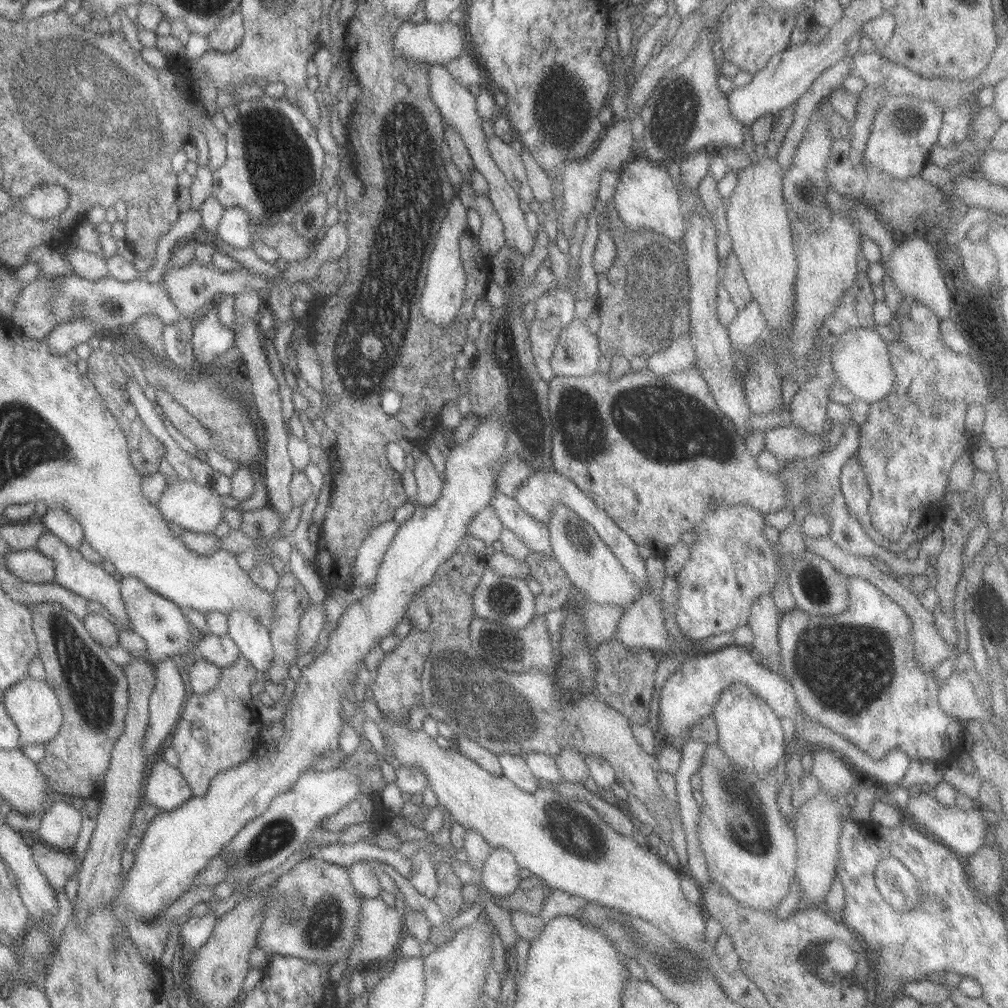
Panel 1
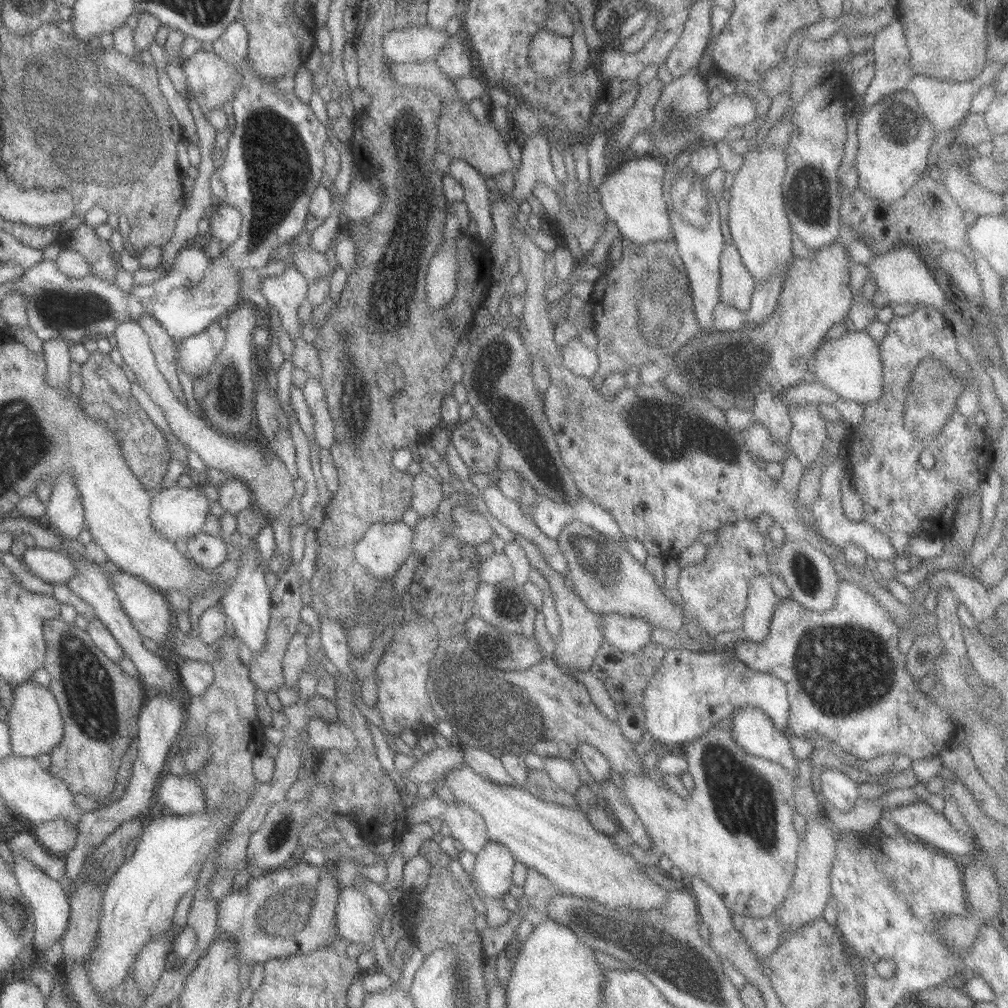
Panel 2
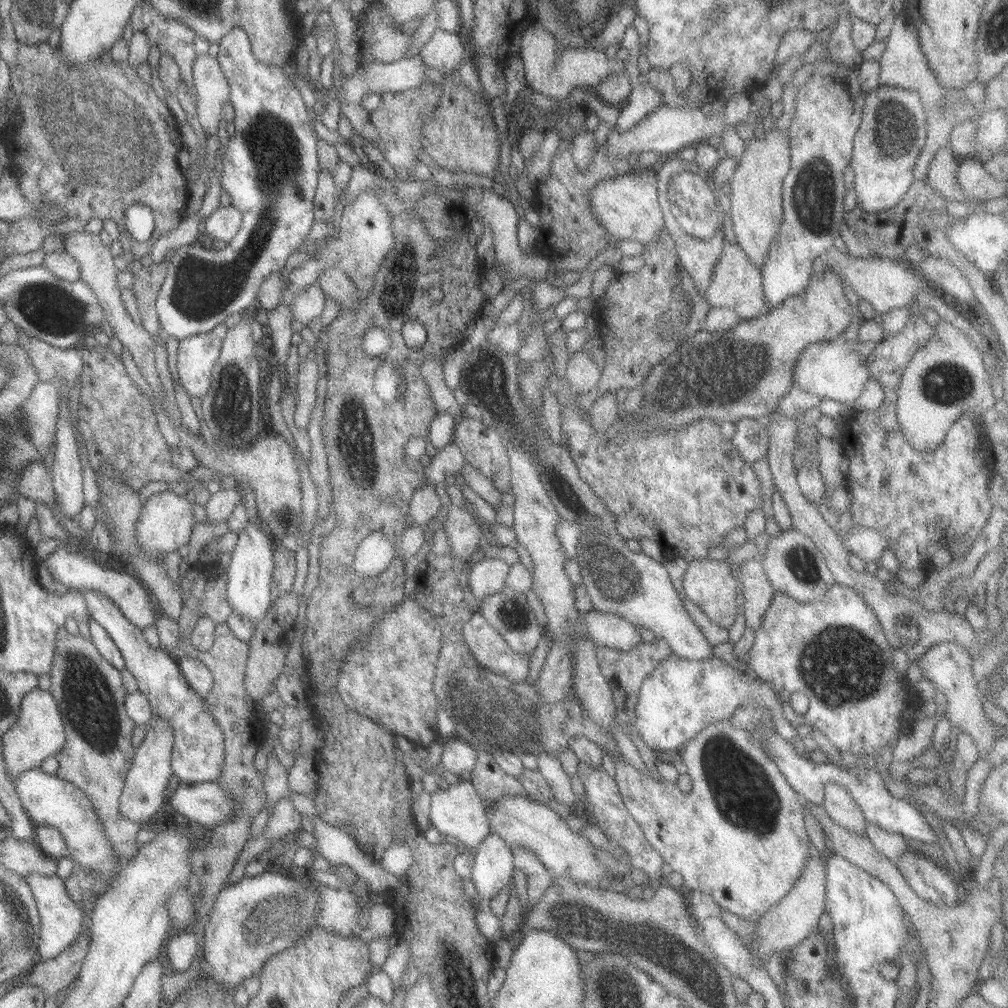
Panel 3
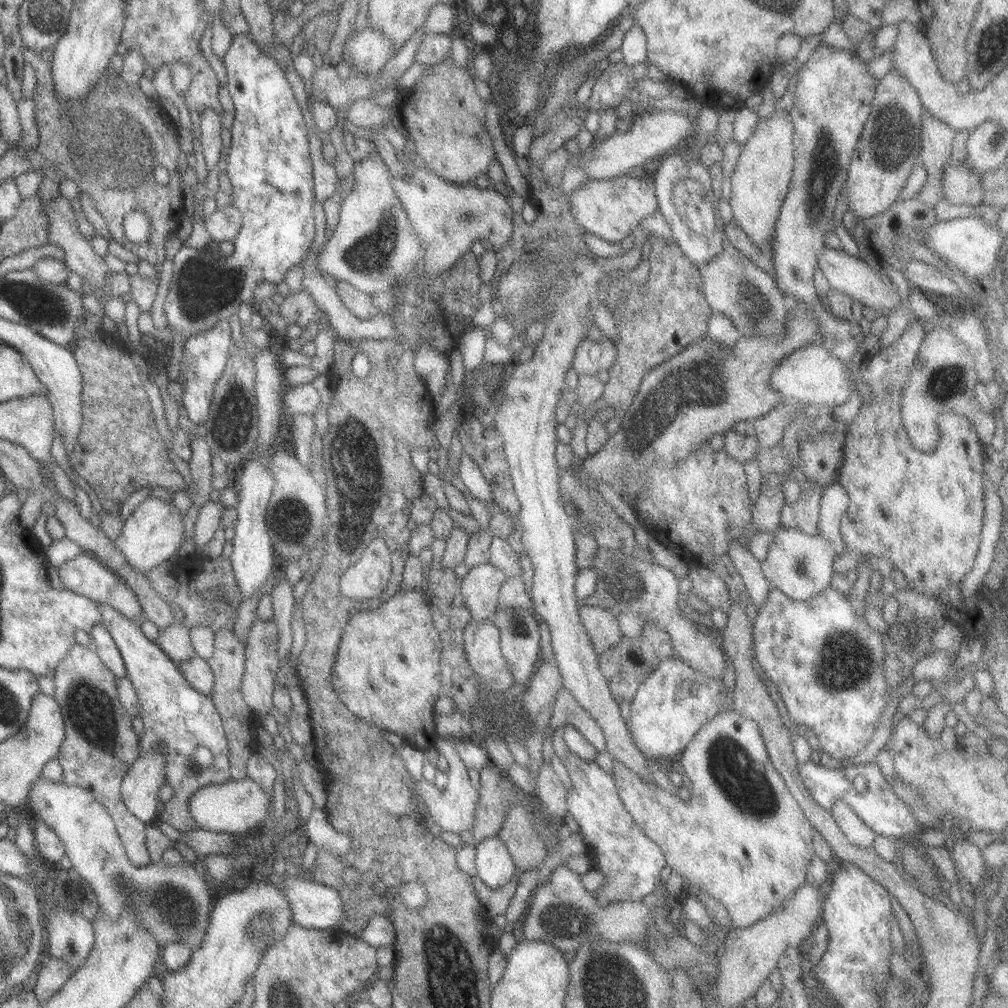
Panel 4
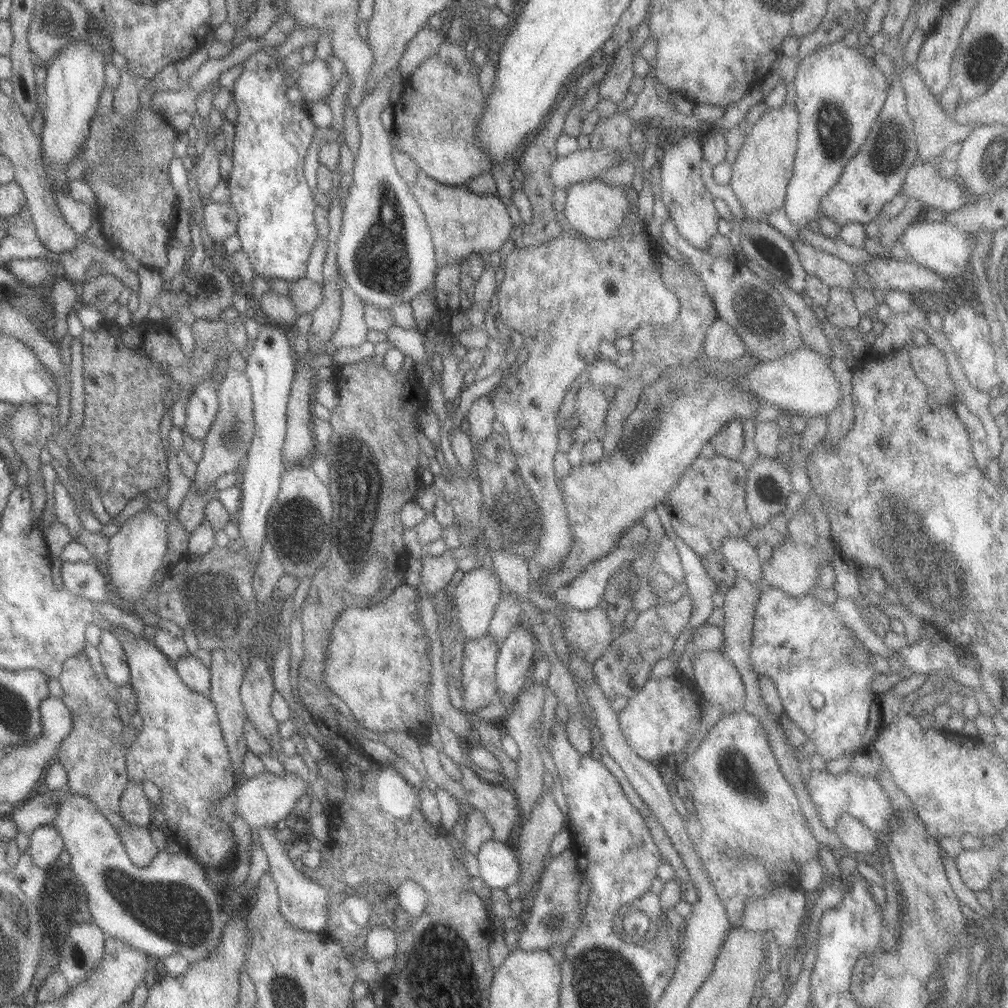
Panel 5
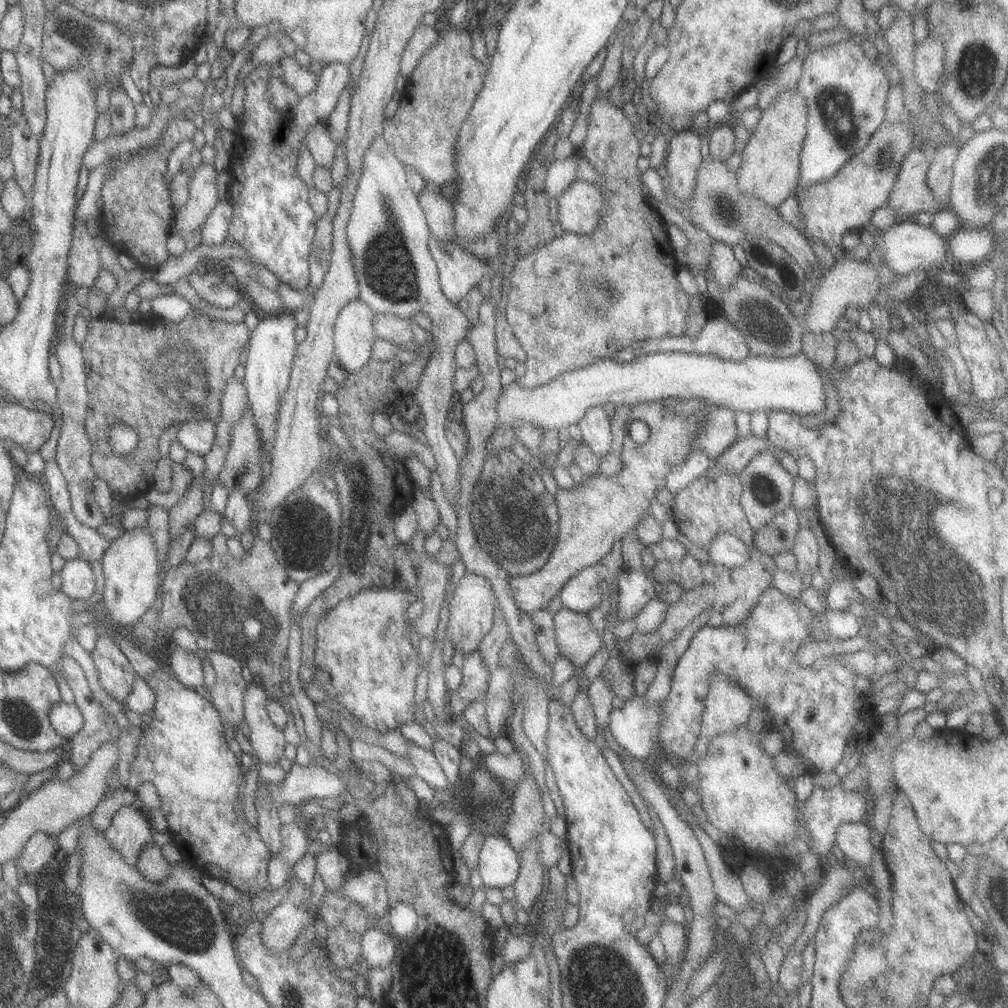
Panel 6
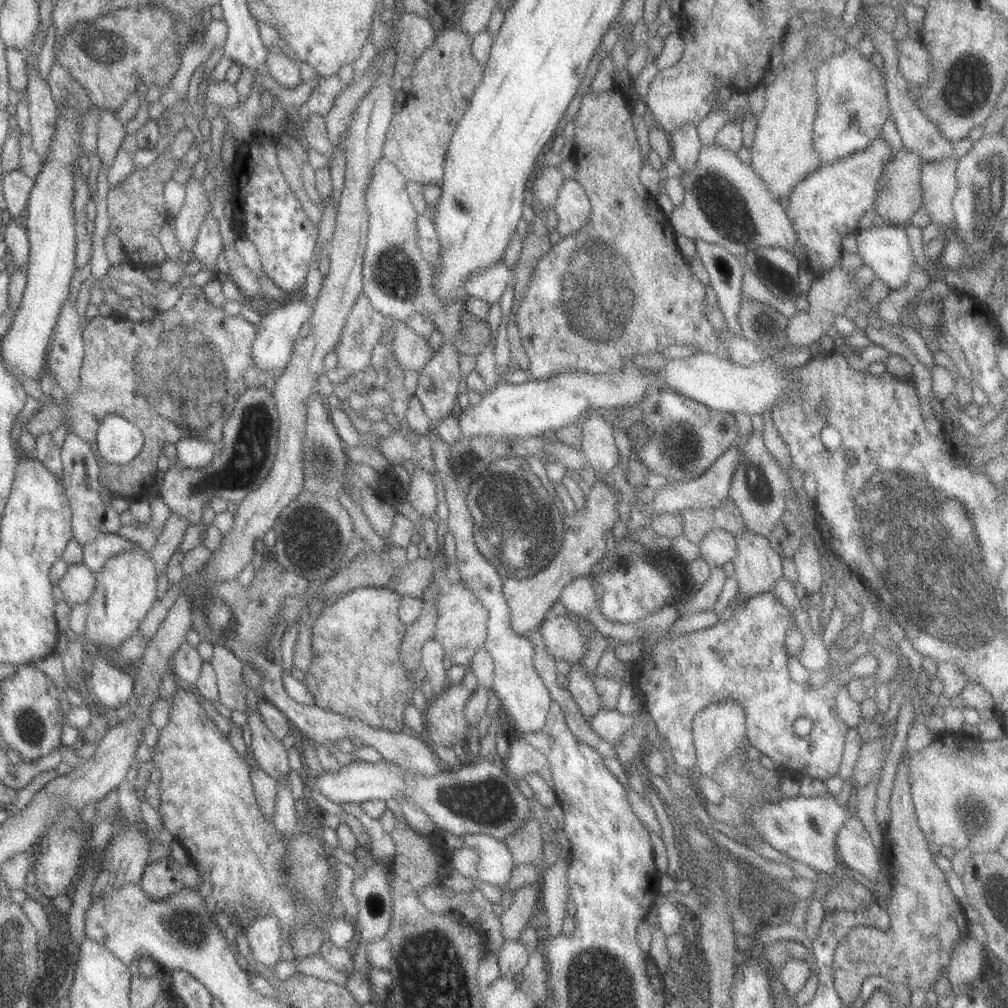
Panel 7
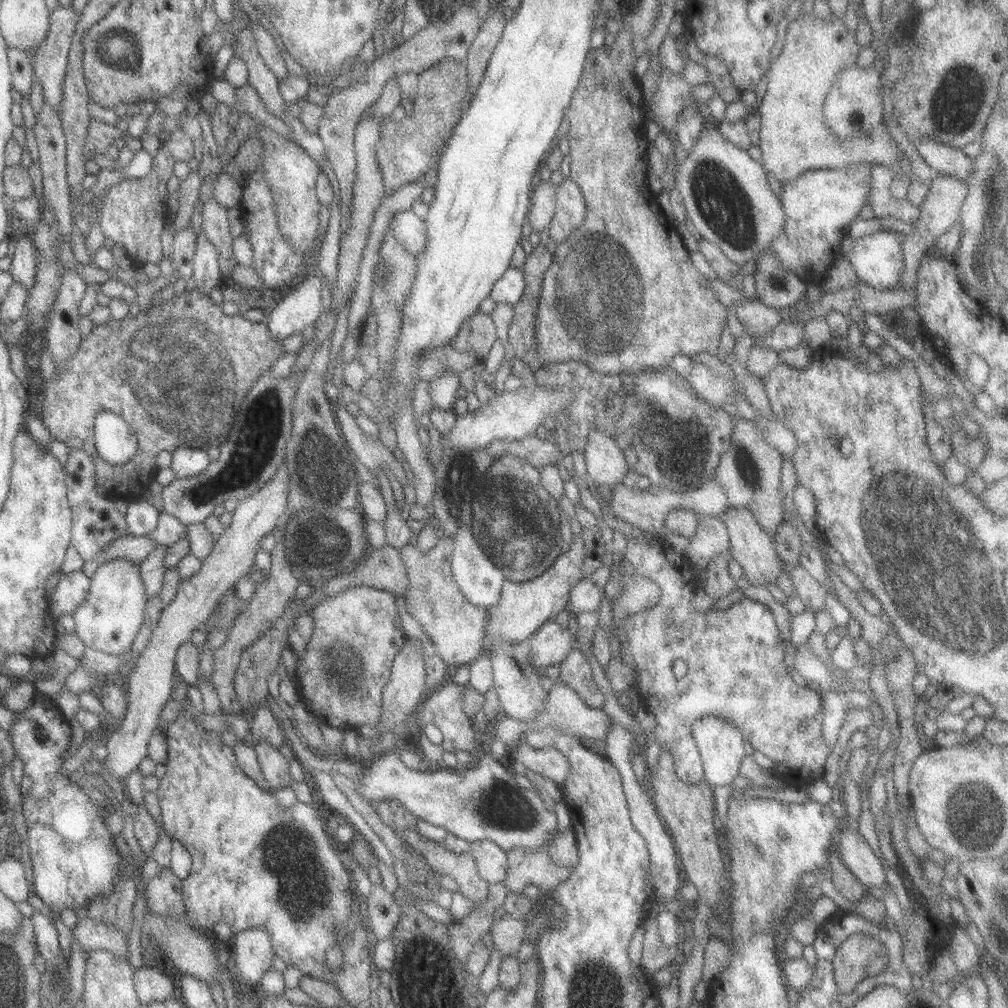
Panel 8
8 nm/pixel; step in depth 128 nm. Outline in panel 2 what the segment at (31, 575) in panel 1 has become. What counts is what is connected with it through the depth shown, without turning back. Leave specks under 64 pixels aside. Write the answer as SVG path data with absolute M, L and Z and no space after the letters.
M34 546L26 548L20 561L33 576L47 584L67 584L67 580L75 575L75 566L61 551L54 552Z

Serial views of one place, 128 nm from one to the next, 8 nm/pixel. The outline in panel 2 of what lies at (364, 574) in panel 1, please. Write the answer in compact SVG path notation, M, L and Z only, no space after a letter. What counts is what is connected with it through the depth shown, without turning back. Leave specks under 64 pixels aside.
M401 520L375 523L353 548L353 559L373 578L390 578L409 556L412 528Z

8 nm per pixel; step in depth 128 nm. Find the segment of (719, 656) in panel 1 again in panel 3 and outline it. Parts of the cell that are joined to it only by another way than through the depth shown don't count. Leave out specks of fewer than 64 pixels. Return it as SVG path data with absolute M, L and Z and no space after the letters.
M671 653L657 663L642 681L638 690L633 728L654 753L679 750L705 726L728 719L736 708L749 702L765 708L771 716L774 733L785 743L795 743L795 727L783 717L780 699L775 689L765 681L749 679L746 674L716 657L703 660L680 659Z

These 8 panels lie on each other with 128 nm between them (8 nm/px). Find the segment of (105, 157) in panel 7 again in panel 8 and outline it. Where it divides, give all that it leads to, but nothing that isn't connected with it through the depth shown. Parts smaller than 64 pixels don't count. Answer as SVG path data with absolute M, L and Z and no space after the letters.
M90 118L84 140L85 146L83 146L85 162L87 160L93 160L93 156L96 154L104 155L105 150L109 146L119 144L122 134L123 132L117 127Z

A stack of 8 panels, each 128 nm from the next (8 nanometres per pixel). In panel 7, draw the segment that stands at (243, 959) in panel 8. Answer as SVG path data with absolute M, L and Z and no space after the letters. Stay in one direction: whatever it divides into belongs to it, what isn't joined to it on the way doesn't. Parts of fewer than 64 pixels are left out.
M271 914L254 919L241 930L247 937L247 945L255 965L272 967L281 960L282 933L279 922Z

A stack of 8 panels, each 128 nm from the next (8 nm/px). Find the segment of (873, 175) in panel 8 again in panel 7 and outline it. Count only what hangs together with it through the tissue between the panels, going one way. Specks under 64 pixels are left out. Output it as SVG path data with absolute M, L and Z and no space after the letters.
M903 148L892 153L891 160L885 164L879 180L877 180L877 192L875 192L875 201L872 213L883 224L906 226L909 223L910 216L918 208L922 207L920 168L923 165L923 159Z

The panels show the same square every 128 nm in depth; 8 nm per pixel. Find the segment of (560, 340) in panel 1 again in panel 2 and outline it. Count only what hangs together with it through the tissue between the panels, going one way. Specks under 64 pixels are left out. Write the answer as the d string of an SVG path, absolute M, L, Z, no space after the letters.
M577 336L571 337L560 350L562 365L575 376L590 380L596 372L596 349L583 345Z

